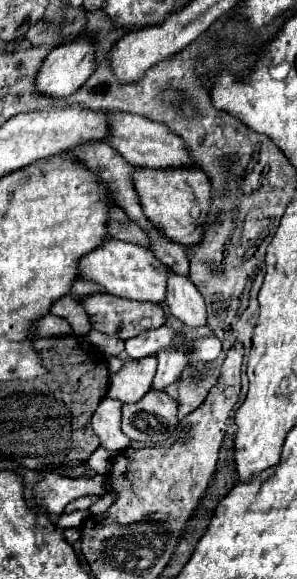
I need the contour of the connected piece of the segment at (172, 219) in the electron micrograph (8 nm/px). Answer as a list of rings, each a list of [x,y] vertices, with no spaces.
[[[192,167],[136,169],[134,185],[136,185],[136,193],[140,195],[140,203],[148,221],[164,237],[184,247],[196,245],[196,241],[204,237],[204,225],[206,225],[206,215],[208,215],[210,197],[212,197],[212,185],[204,171],[192,169]]]

